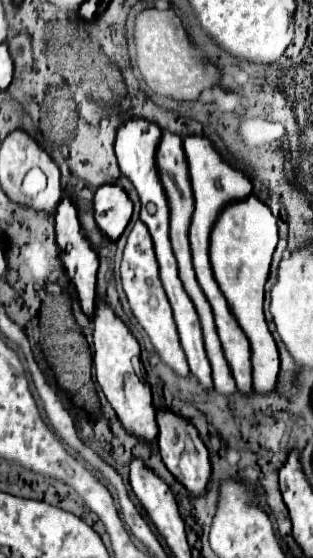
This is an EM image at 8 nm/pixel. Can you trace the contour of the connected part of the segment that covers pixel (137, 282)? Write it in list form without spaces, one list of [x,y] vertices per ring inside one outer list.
[[[136,222],[134,228],[128,234],[128,242],[124,248],[124,256],[122,256],[122,266],[120,266],[120,276],[122,276],[122,286],[124,292],[128,296],[130,302],[130,310],[134,314],[134,318],[138,320],[138,324],[146,330],[150,342],[154,344],[160,360],[170,366],[178,376],[188,378],[190,370],[188,370],[188,362],[184,356],[184,350],[180,346],[178,340],[178,332],[176,332],[176,324],[172,318],[172,308],[170,302],[166,298],[166,292],[162,288],[160,276],[158,276],[158,262],[154,256],[154,246],[152,246],[152,238],[148,228],[144,226],[144,222]]]

